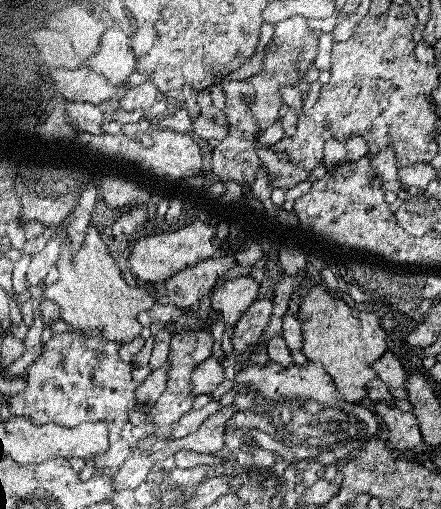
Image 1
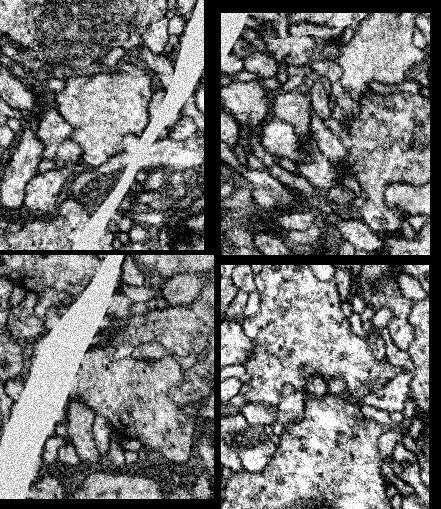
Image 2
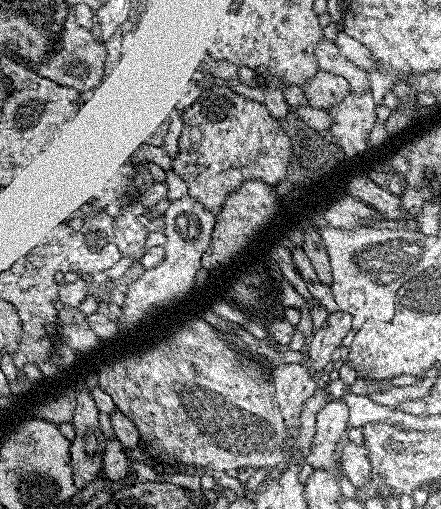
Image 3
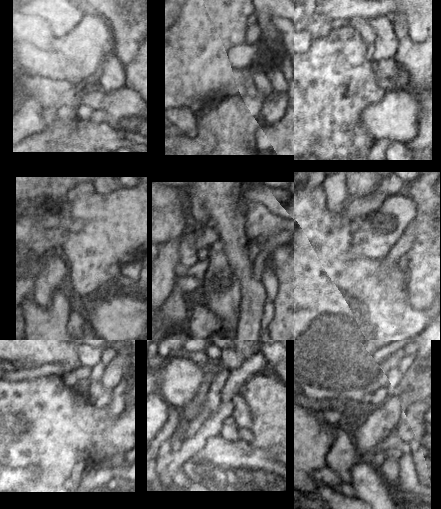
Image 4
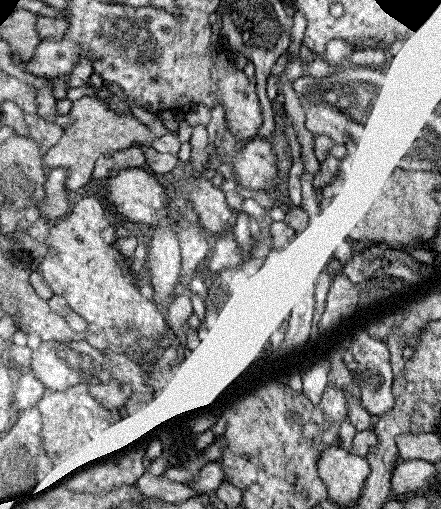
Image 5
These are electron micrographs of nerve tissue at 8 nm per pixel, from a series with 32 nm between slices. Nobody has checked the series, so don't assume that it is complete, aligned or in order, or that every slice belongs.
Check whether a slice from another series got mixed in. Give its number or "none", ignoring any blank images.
3

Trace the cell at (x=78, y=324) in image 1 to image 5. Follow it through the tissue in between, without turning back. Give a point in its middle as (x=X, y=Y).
(x=98, y=128)

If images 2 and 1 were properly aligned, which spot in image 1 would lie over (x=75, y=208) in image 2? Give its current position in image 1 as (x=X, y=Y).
(x=370, y=445)

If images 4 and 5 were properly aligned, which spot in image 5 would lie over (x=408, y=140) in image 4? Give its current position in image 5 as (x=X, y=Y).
(x=367, y=461)

